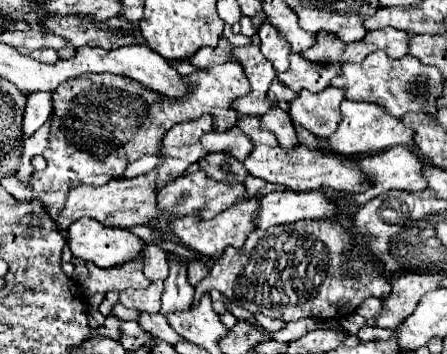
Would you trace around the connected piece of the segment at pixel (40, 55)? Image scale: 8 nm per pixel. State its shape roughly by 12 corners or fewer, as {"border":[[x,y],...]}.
{"border":[[53,48],[27,52],[27,56],[45,64],[59,62]]}

